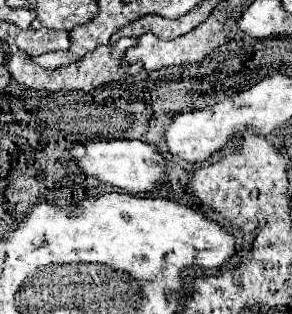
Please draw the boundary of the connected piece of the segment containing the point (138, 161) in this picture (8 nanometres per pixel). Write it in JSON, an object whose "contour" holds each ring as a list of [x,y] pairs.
{"contour":[[[129,138],[73,142],[69,154],[73,162],[83,170],[83,174],[133,194],[151,192],[155,186],[159,186],[165,174],[165,164],[167,164],[167,160],[151,144],[145,144],[141,140],[129,140]]]}

